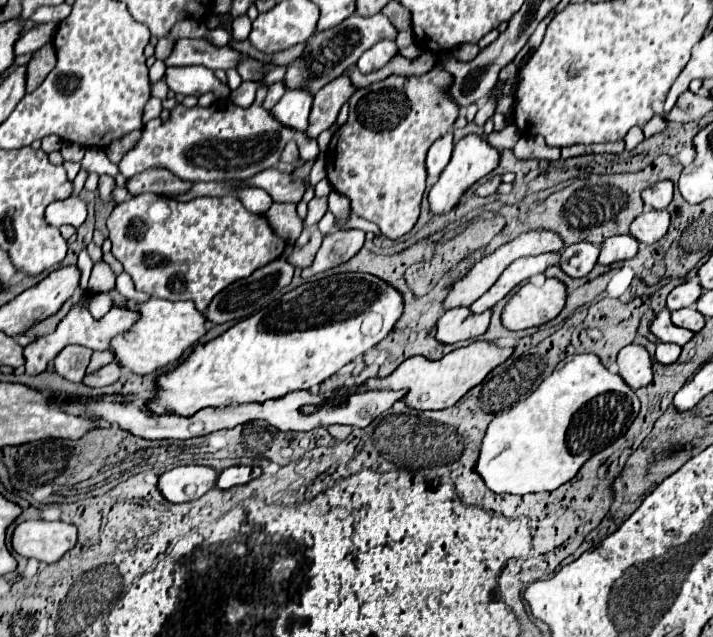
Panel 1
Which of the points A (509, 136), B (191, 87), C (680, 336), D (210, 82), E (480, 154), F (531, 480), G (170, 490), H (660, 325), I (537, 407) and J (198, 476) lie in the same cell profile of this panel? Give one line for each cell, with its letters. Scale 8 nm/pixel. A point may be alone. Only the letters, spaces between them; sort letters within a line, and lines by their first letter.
A
B D
C H
E
F I
G J

